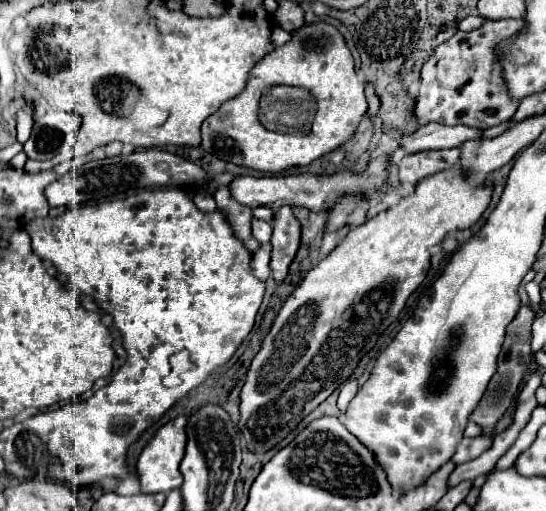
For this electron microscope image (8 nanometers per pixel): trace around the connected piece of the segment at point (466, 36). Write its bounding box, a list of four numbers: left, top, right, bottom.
[415,18,523,130]

